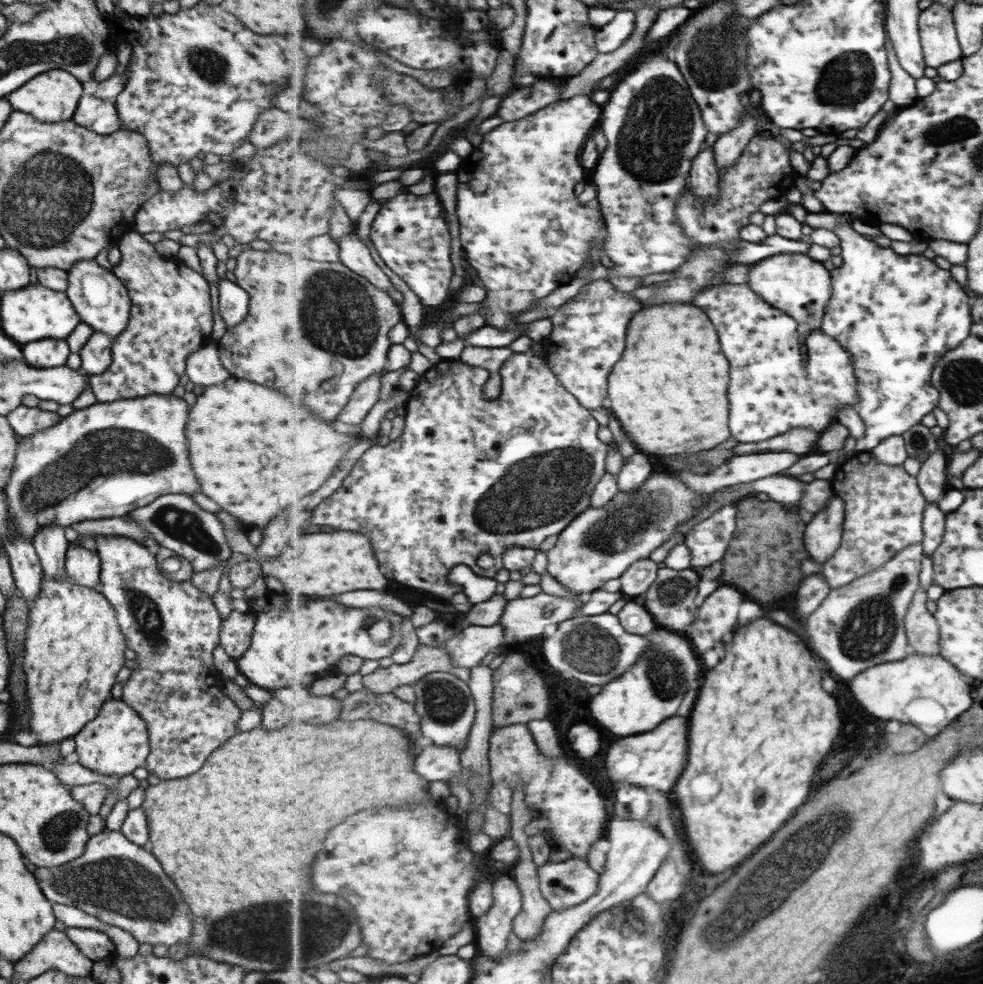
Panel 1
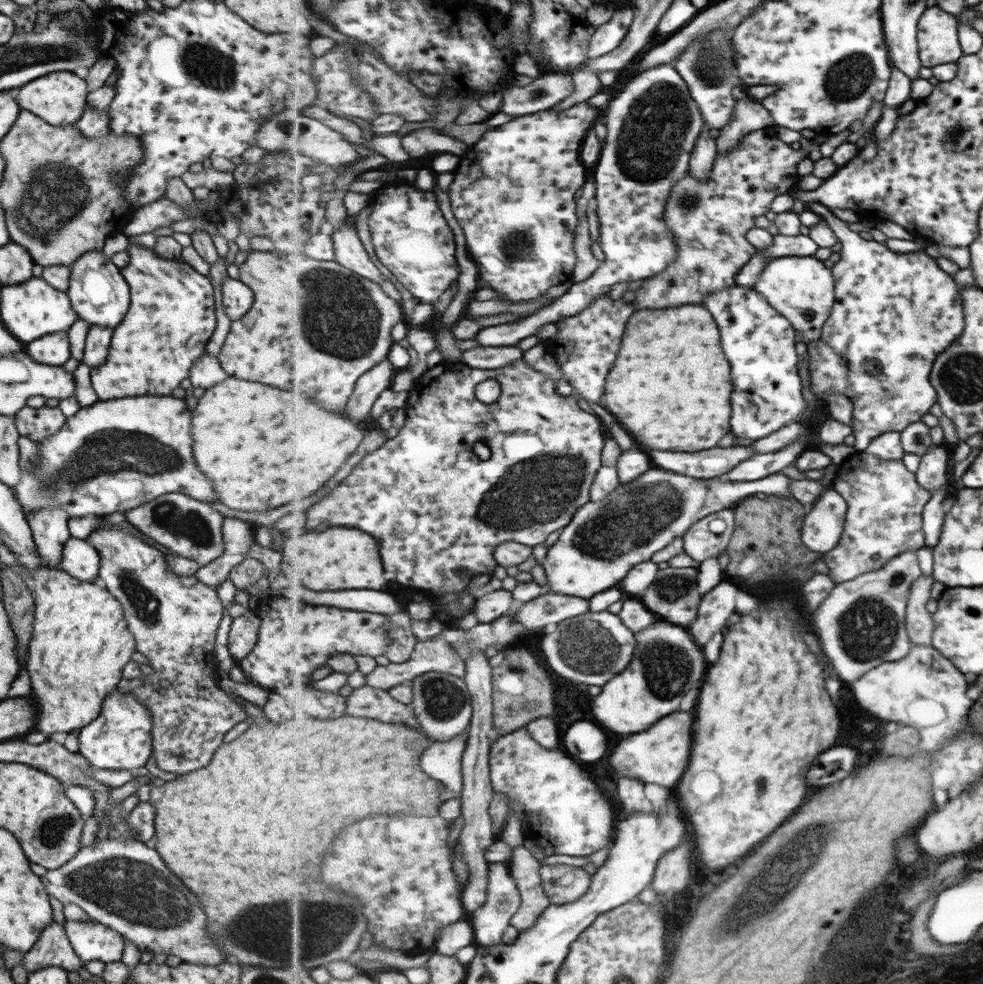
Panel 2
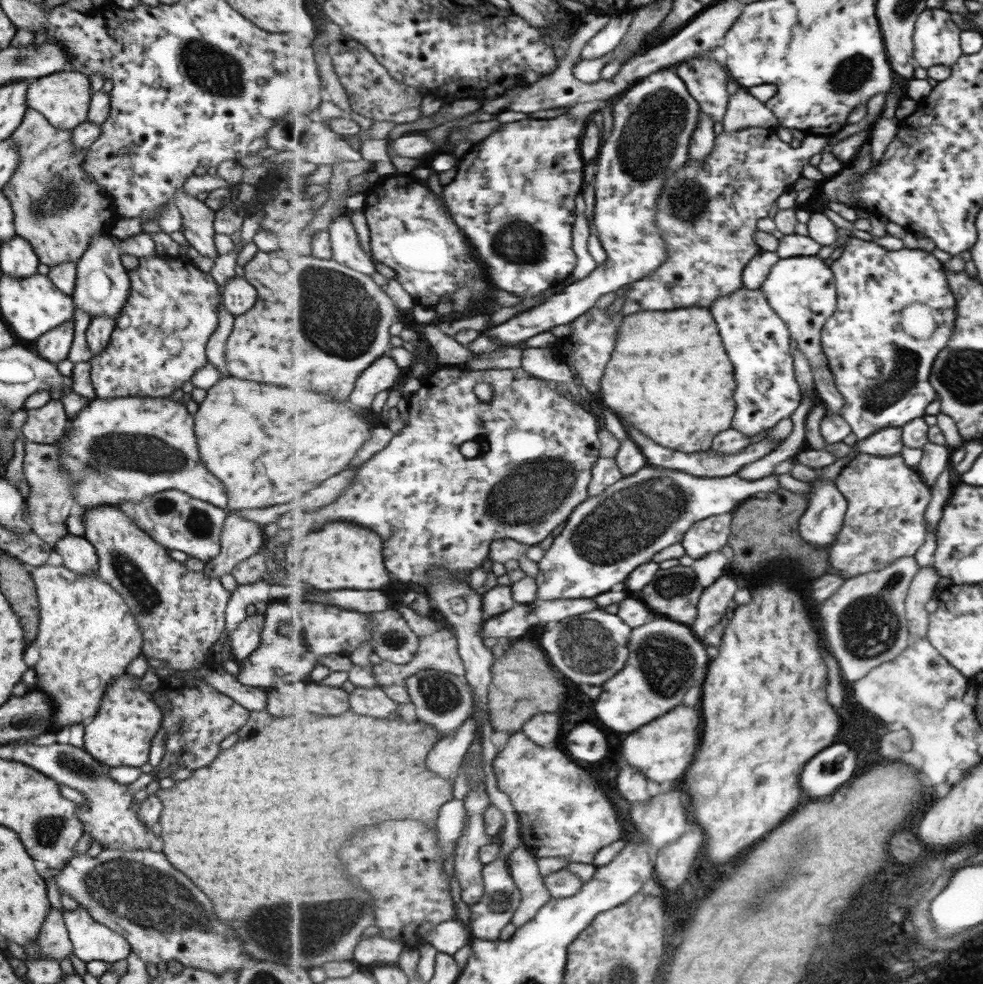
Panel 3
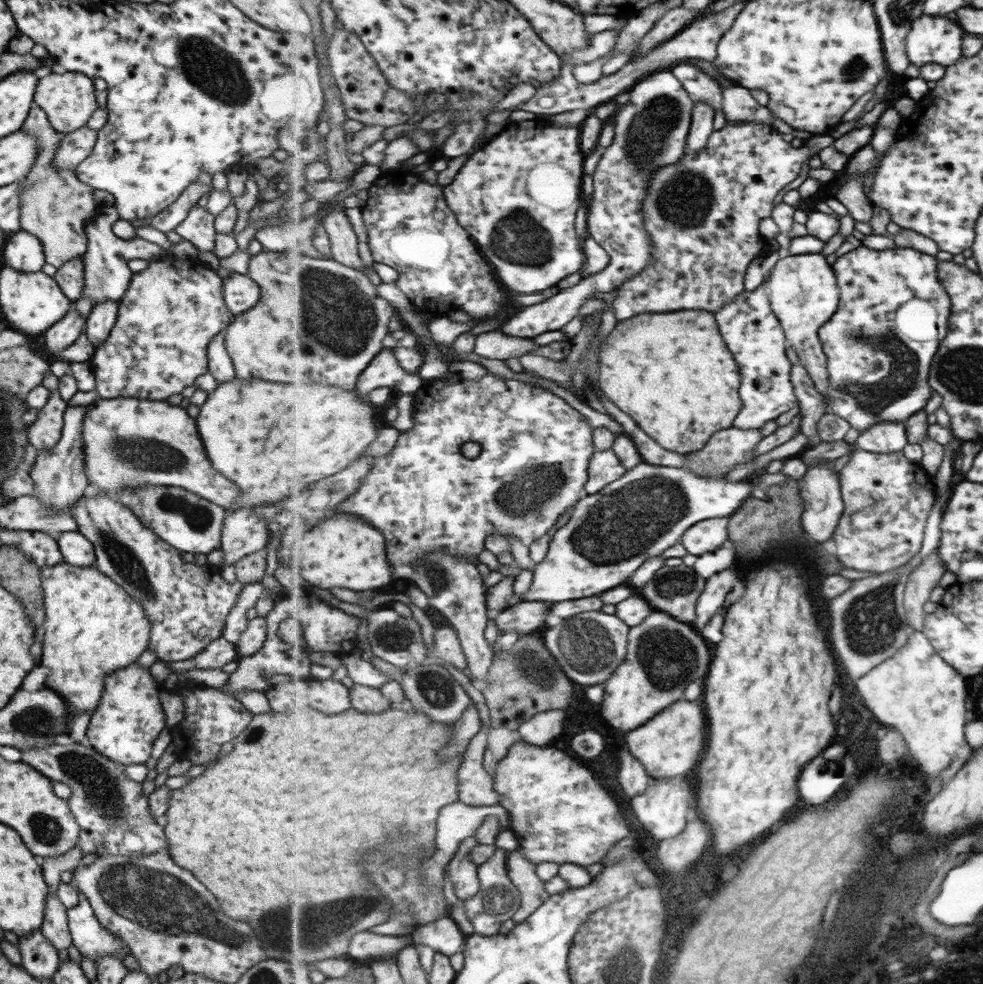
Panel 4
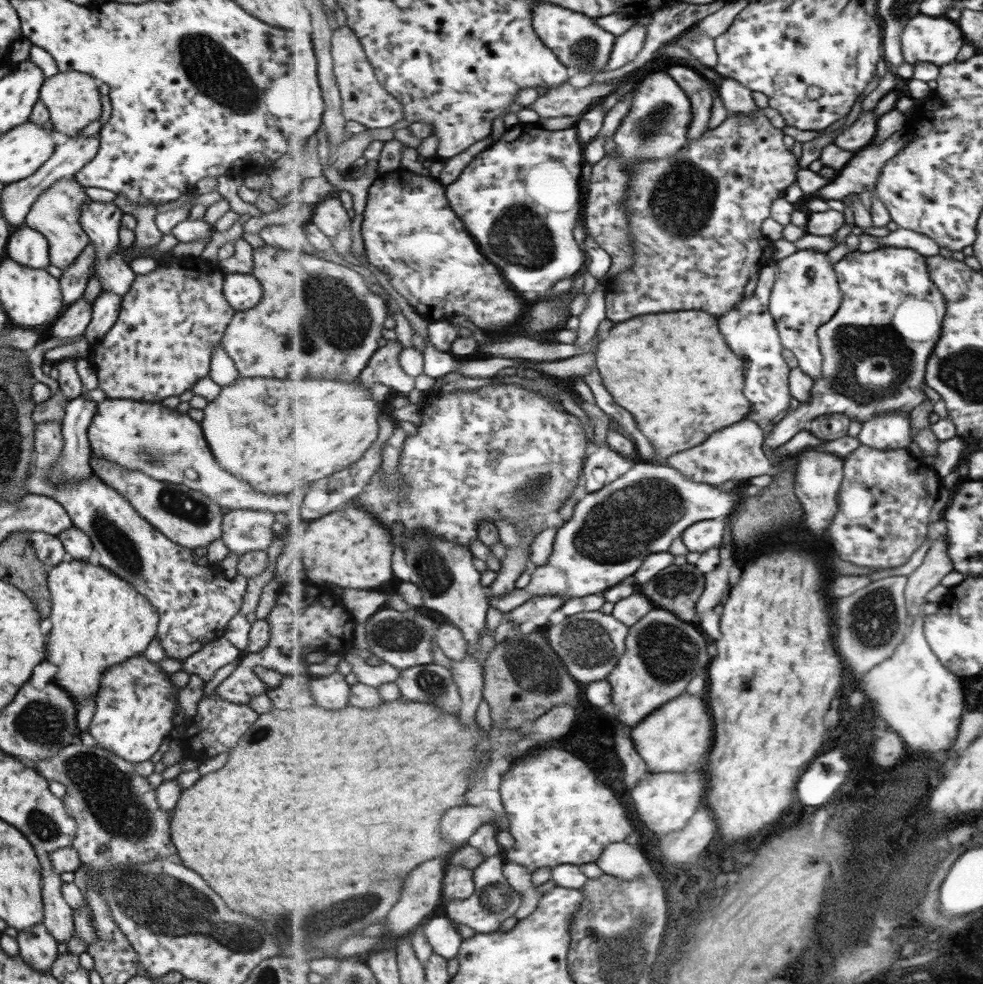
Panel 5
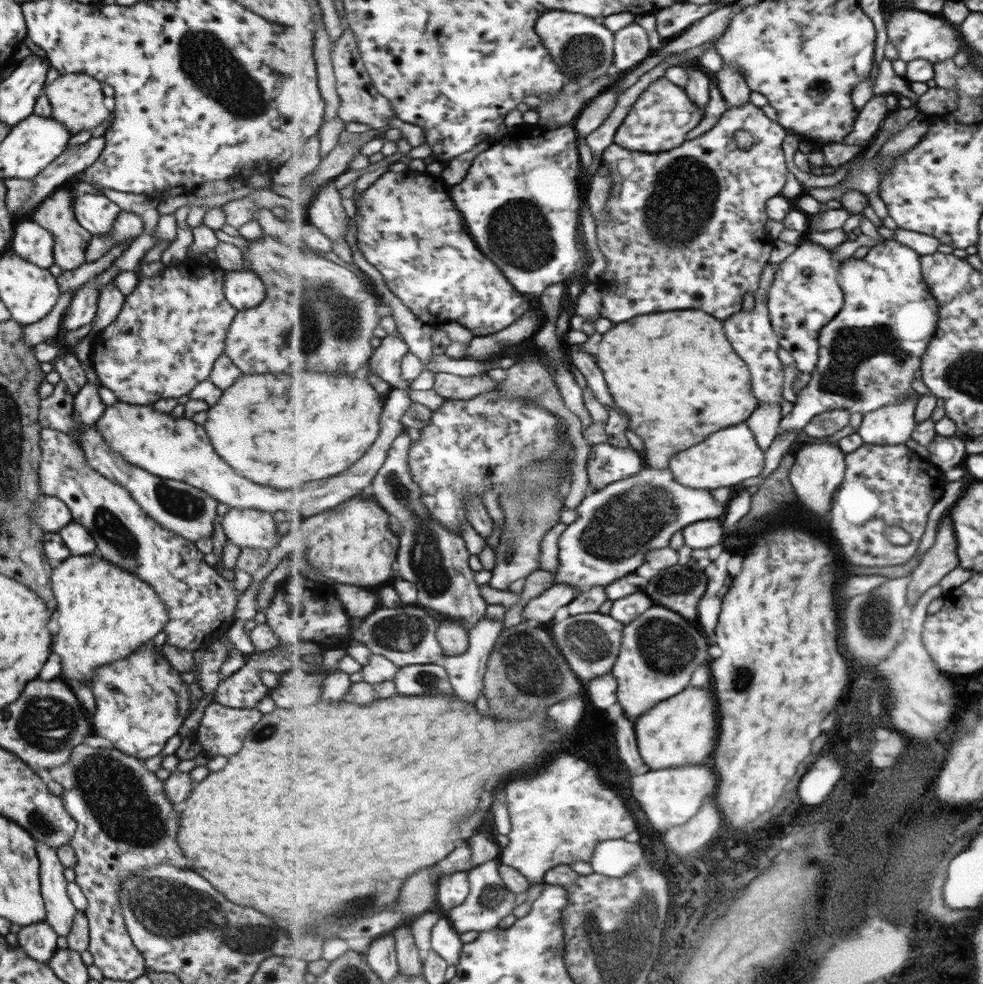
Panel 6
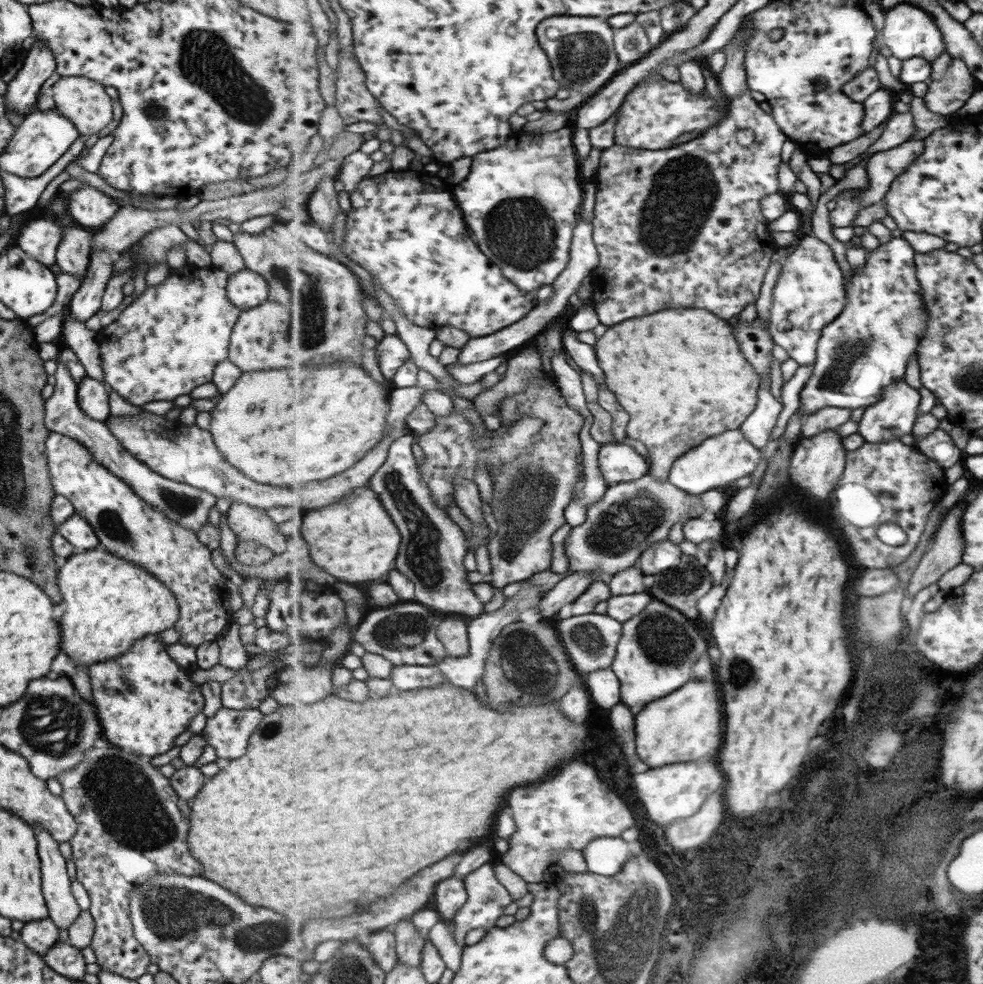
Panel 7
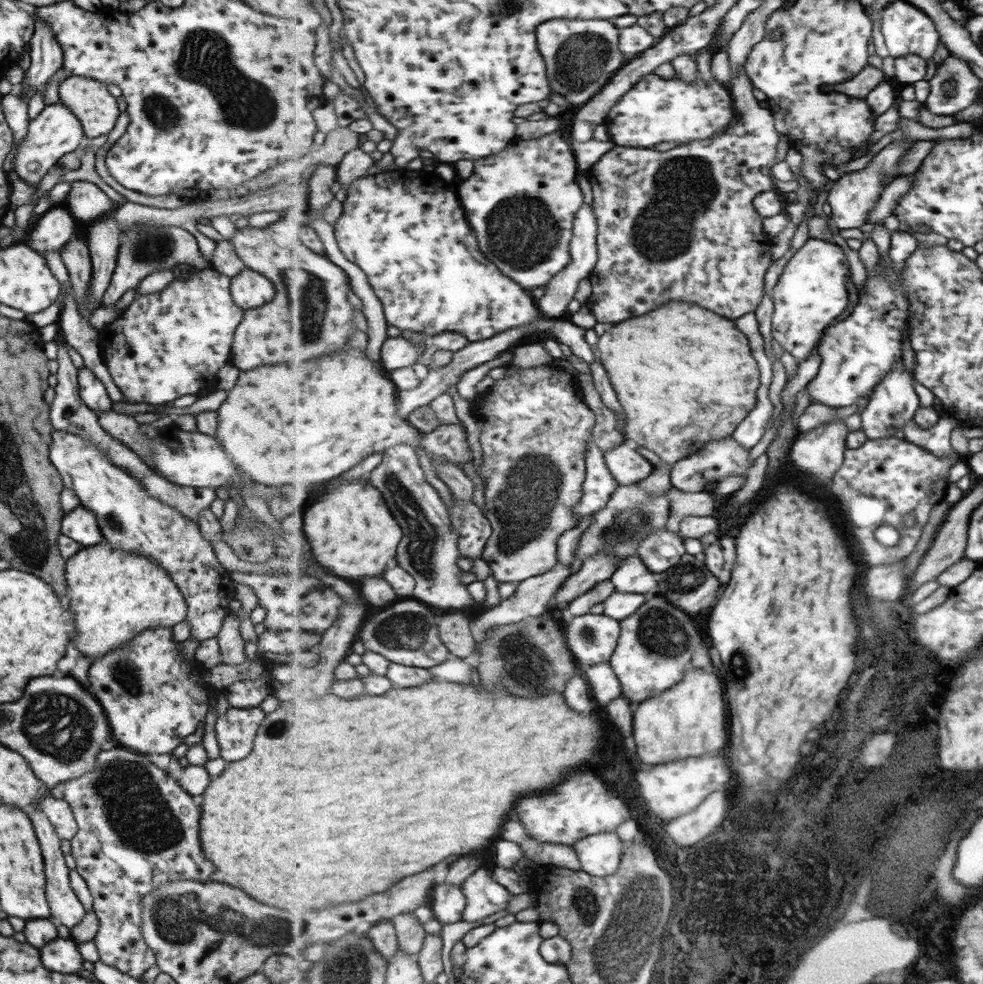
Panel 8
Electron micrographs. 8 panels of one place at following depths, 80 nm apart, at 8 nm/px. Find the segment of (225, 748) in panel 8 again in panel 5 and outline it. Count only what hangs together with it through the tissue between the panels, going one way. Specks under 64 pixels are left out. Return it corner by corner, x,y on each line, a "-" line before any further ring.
206,695
201,702
197,703
197,709
195,711
195,715
183,723
183,730
185,730
184,735
181,737
181,747
182,754
185,757
192,758
201,762
203,760
209,760
212,757
215,757
221,753
229,753
233,747
235,747
235,743
239,740
247,728
251,726
251,724
256,723
257,714
255,714
254,710
249,708
249,705
243,704
233,704
232,702
227,702
226,700
221,699
214,695

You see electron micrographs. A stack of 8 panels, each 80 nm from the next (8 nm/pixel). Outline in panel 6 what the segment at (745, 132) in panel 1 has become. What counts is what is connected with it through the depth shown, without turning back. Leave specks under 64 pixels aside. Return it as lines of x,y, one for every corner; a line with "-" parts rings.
729,65
713,75
727,107
744,105
751,98
751,89
743,73
735,66

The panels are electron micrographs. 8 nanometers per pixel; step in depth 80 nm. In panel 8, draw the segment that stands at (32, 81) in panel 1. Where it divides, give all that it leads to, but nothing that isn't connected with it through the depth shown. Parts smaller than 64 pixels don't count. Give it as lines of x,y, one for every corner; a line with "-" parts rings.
65,77
59,83
58,95
62,105
80,120
86,140
111,132
120,112
104,82
87,77

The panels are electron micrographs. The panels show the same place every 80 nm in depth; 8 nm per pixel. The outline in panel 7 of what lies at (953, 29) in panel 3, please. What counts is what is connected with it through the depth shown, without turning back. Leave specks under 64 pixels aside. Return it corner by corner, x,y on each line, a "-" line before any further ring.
899,3
884,11
885,21
883,35
886,46
901,61
913,57
921,57
929,62
943,56
947,52
946,36
935,22
935,19
924,9
910,3

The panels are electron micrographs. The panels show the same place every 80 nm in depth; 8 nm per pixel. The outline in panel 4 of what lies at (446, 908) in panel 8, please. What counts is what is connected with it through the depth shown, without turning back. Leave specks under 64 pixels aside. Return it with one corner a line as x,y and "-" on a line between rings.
476,834
470,836
463,841
453,861
448,864
448,876
459,899
473,898
480,891
478,865
471,861
471,852
479,844
481,842

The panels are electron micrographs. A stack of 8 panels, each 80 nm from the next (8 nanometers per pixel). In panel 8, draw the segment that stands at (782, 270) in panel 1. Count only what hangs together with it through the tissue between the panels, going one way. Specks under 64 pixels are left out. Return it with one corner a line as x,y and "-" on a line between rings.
815,238
807,242
790,258
772,291
774,312
771,335
781,347
800,362
808,359
823,332
847,310
851,264
841,246

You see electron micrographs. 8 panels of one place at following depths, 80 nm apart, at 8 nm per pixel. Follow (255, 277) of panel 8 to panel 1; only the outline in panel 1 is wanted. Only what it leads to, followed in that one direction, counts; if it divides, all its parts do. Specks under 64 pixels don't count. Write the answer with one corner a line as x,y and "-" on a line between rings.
218,280
219,316
230,329
241,322
247,315
249,296
237,283
229,280

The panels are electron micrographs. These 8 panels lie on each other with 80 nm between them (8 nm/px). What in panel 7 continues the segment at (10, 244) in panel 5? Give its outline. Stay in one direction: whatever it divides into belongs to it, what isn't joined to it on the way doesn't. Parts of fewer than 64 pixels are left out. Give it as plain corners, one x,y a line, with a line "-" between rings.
51,217
24,222
12,245
49,268
54,264
55,250
61,240
60,224

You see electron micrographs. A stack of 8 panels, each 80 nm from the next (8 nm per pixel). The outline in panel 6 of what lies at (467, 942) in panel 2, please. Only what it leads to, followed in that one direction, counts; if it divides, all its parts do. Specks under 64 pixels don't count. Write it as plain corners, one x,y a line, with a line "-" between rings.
444,916
432,930
432,949
437,951
451,966
459,964
464,942
453,929
451,921

